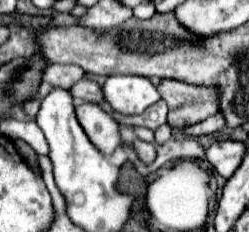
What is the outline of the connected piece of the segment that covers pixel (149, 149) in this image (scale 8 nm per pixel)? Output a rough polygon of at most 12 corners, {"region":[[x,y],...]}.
{"region":[[134,138],[134,152],[144,164],[152,164],[156,144]]}

